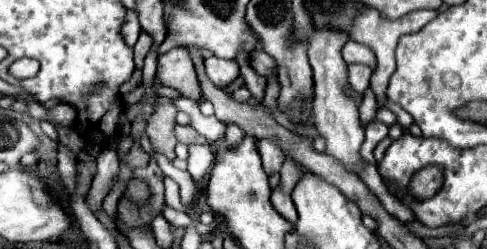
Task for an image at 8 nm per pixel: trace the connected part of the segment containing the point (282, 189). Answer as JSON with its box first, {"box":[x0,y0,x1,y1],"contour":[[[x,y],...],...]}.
{"box":[272,158,302,222],"contour":[[[286,158],[284,164],[282,164],[282,172],[280,172],[282,180],[280,180],[280,184],[276,186],[276,190],[272,192],[272,206],[274,206],[286,220],[296,222],[296,220],[298,220],[298,212],[296,212],[294,202],[292,202],[292,190],[294,190],[294,186],[296,186],[298,178],[296,178],[296,174],[294,174],[292,170],[300,170],[300,176],[302,176],[302,168],[298,166],[298,162],[292,160],[292,158]]]}

